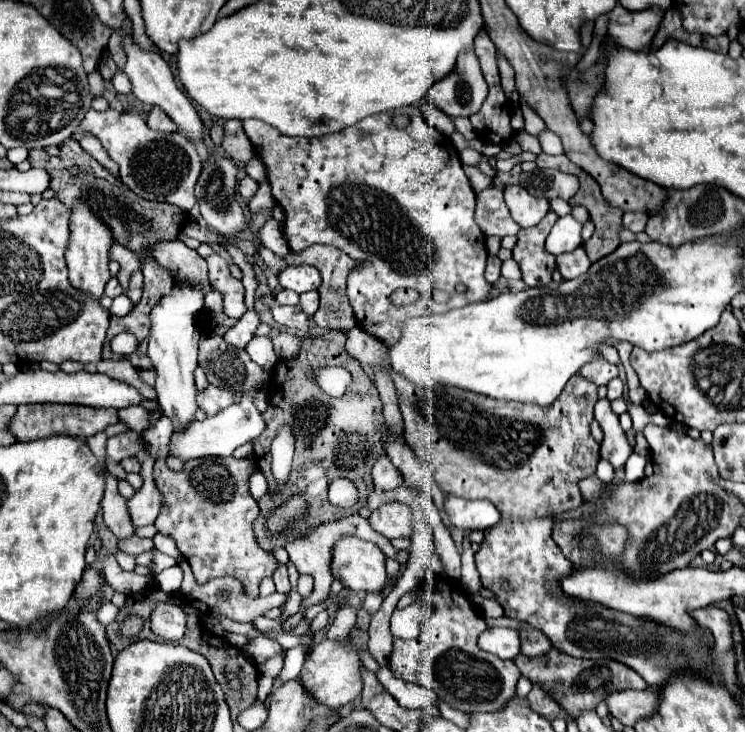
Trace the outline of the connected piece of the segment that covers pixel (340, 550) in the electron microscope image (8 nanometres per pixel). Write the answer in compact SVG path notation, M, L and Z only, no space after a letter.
M346 535L338 539L332 549L330 571L344 587L376 591L386 583L384 559L386 555L374 543L362 541L356 535Z

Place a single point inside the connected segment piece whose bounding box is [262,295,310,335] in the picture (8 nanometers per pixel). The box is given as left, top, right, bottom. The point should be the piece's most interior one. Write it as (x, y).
(288, 316)

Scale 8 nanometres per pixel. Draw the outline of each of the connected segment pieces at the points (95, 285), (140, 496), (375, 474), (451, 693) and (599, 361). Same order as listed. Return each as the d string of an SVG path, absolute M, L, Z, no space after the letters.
M76 205L70 217L70 245L66 249L68 281L74 289L80 289L94 301L100 301L100 297L104 295L104 285L110 279L110 271L108 271L110 245L112 245L112 237L106 225L102 225L102 221L98 221L98 217L94 217L94 213L90 213L88 209L82 209L82 205Z
M144 449L136 457L138 457L140 465L142 465L140 475L144 479L144 485L128 501L128 511L130 511L134 527L142 527L142 525L154 523L158 513L162 511L162 491L156 487L156 483L152 479L152 465L154 465L152 457Z
M386 453L378 455L374 465L372 465L372 479L374 479L374 485L378 489L396 489L400 487L402 483L402 477L400 477L400 471L392 465L392 461L388 459Z
M434 579L422 583L416 591L416 603L430 607L430 617L422 623L418 639L394 639L390 671L410 683L430 689L450 707L464 713L498 711L516 691L520 677L514 661L500 659L478 647L478 635L486 629L484 617L470 605L468 595L458 581Z
M602 355L596 357L592 363L586 363L582 369L580 369L580 375L586 377L588 381L596 383L596 385L606 385L610 379L618 377L618 367L608 363Z

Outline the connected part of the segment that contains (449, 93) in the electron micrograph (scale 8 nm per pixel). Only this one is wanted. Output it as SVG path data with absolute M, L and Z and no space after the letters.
M474 47L458 55L454 69L430 87L428 101L448 117L476 113L488 95L488 85L480 69Z

